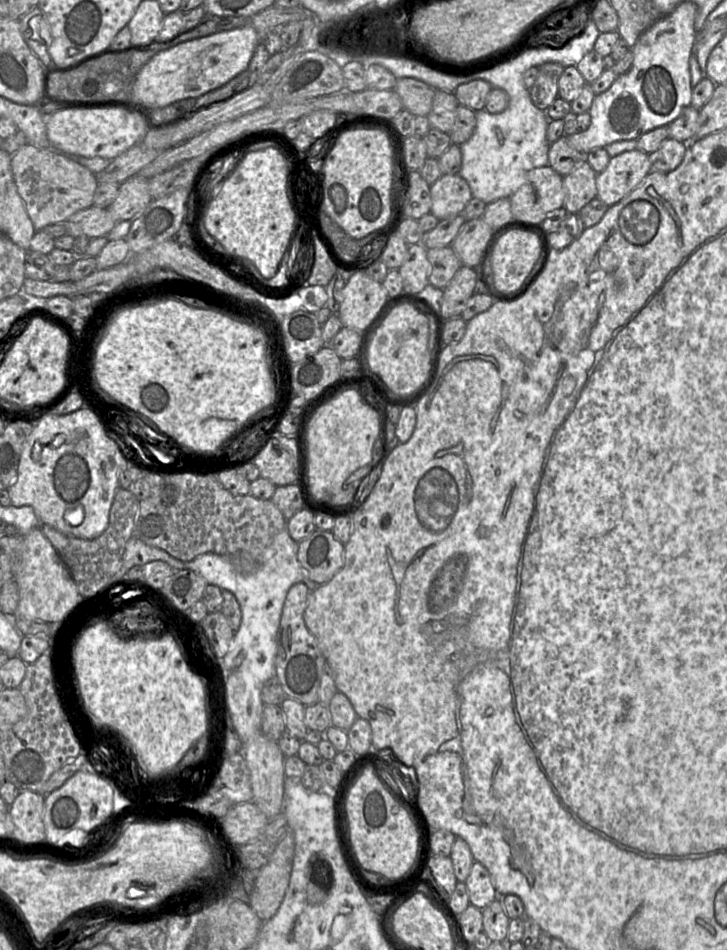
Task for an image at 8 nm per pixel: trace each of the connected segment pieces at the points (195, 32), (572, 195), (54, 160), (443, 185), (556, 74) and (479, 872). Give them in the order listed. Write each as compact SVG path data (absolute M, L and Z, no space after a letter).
M206 12L195 28L182 32L176 39L165 45L161 50L157 52L152 51L152 53L155 55L183 42L209 36L220 31L229 31L246 25L249 25L249 18L235 16L219 17Z
M586 159L564 177L567 213L579 213L590 201L597 198L597 173Z
M23 145L11 158L11 170L19 195L36 231L63 222L74 213L93 205L98 187L96 175L88 168L53 148Z
M441 175L430 185L430 213L438 220L461 215L473 198L468 183L459 175Z
M548 62L538 67L538 77L530 88L534 105L546 111L558 98L558 80L564 67L555 62Z
M474 862L465 884L470 904L481 910L499 898L488 869L480 862Z

